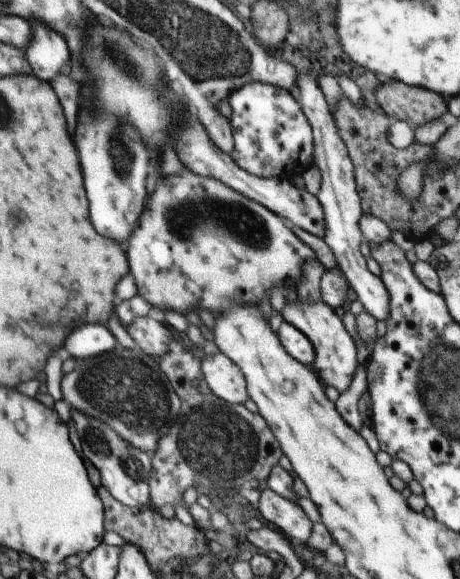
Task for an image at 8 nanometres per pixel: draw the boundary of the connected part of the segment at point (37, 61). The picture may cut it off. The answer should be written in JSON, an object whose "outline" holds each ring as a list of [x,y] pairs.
{"outline":[[[31,20],[30,22],[32,23],[34,33],[32,34],[32,43],[24,52],[26,53],[28,63],[31,64],[33,75],[44,82],[49,82],[61,73],[61,67],[65,63],[69,63],[71,53],[69,53],[65,38],[61,34],[47,29],[47,25],[43,25],[42,21]]]}

